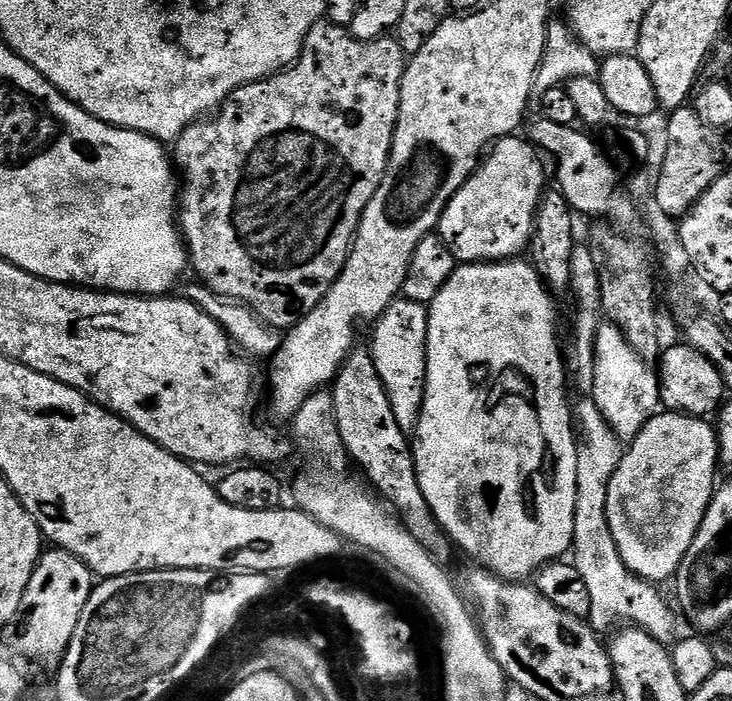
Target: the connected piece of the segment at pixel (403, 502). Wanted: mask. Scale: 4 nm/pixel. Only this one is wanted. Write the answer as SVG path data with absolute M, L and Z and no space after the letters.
M367 347L353 348L340 368L340 373L336 375L330 391L334 398L338 430L342 434L342 442L346 446L349 457L355 463L356 460L360 463L359 471L367 477L374 488L376 486L380 490L379 495L395 509L404 529L414 534L414 538L418 538L418 542L422 542L422 546L426 546L433 556L444 558L448 548L450 549L449 541L418 486L412 444L409 437L398 426L398 418L394 418L390 398L374 366L372 353Z

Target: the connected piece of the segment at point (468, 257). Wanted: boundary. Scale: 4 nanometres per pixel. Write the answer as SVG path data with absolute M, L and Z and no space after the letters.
M505 136L491 145L472 177L450 198L440 216L438 235L457 261L479 264L510 260L519 257L523 253L520 251L532 243L536 211L546 188L544 164L536 145L518 137Z

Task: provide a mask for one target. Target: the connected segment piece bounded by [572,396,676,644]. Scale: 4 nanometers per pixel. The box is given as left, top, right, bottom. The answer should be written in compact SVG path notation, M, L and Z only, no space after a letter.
M590 396L580 399L573 407L578 427L578 485L575 499L574 540L572 563L586 581L590 593L589 624L598 634L614 624L629 624L663 644L671 643L676 634L676 618L664 600L661 592L651 581L634 574L618 554L617 544L610 533L609 518L606 514L606 498L610 478L616 473L624 456L623 441L613 432L600 408Z

